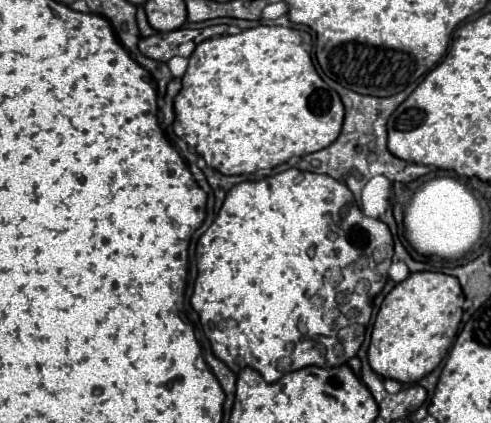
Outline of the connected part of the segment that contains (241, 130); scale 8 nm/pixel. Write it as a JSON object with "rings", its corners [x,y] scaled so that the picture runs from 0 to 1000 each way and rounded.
{"rings":[[[544,59],[405,102],[385,135],[373,206],[356,229],[356,319],[454,414],[507,414],[527,400],[556,400],[593,371],[670,348],[695,314],[703,253],[690,225],[646,177],[633,144],[633,102],[625,73]]]}

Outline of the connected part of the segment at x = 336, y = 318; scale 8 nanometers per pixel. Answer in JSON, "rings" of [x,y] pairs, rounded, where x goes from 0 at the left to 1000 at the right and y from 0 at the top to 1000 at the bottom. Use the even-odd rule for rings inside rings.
{"rings":[[[585,400],[576,409],[544,418],[536,428],[495,428],[462,456],[462,470],[458,470],[442,518],[409,556],[409,565],[401,574],[405,650],[397,664],[389,721],[405,740],[413,783],[418,783],[422,801],[430,806],[430,825],[442,849],[450,849],[479,887],[487,887],[491,872],[511,868],[511,872],[527,877],[544,905],[560,905],[576,887],[609,877],[617,868],[642,863],[642,868],[658,868],[658,872],[678,872],[686,863],[703,863],[715,844],[727,839],[727,830],[743,801],[743,783],[747,783],[756,740],[760,740],[760,707],[776,693],[776,683],[784,678],[784,664],[792,655],[788,641],[792,641],[796,612],[800,612],[800,560],[796,560],[792,537],[772,518],[743,513],[735,504],[735,494],[723,485],[719,456],[707,447],[707,437],[690,433],[686,423],[678,423],[670,414]]]}

